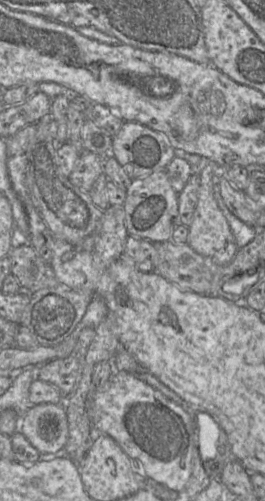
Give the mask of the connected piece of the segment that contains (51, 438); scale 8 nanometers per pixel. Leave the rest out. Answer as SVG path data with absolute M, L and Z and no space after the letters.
M63 403L32 405L21 418L17 431L39 452L40 460L65 457L68 422Z

